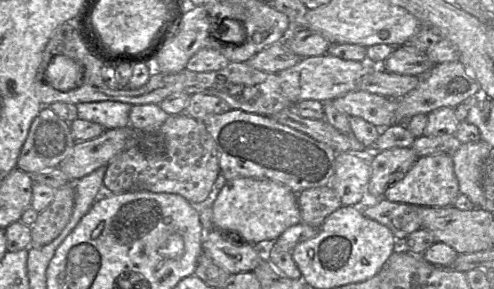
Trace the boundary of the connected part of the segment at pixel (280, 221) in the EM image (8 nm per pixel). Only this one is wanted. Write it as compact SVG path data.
M237 178L226 181L212 205L214 229L238 233L238 244L243 241L256 246L269 246L286 229L301 222L298 194L272 181Z

